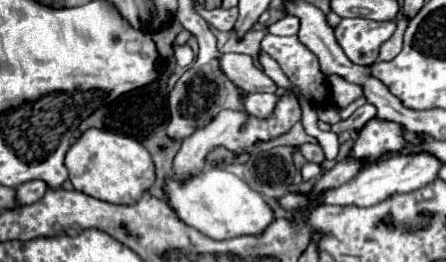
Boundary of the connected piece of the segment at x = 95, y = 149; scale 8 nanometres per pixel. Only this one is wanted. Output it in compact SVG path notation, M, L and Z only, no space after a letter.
M106 128L88 129L68 149L66 167L76 191L118 205L134 205L156 181L154 161L146 147L133 137Z

